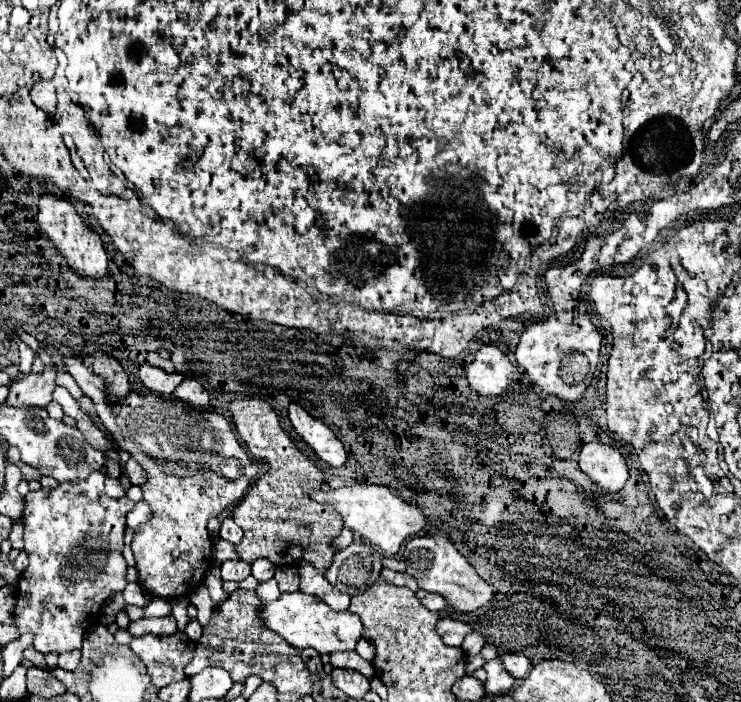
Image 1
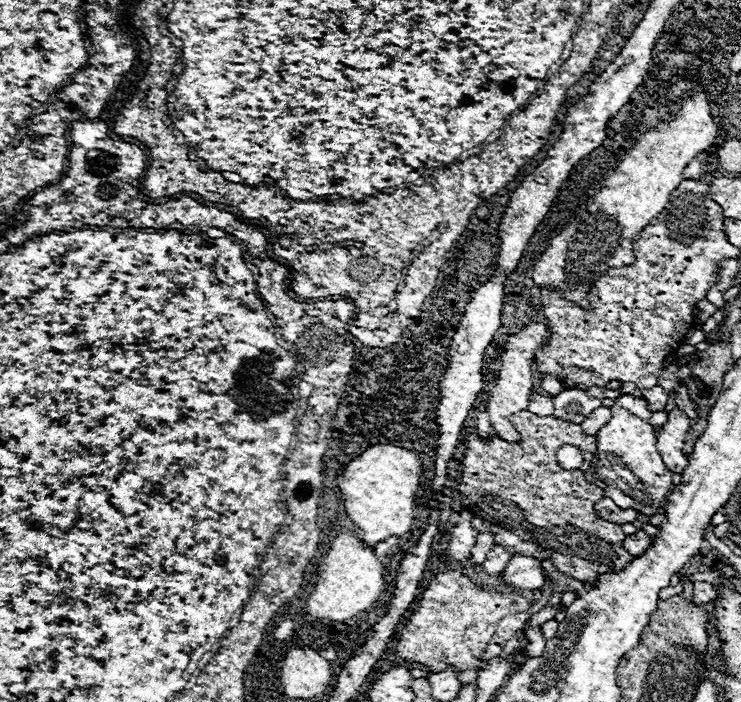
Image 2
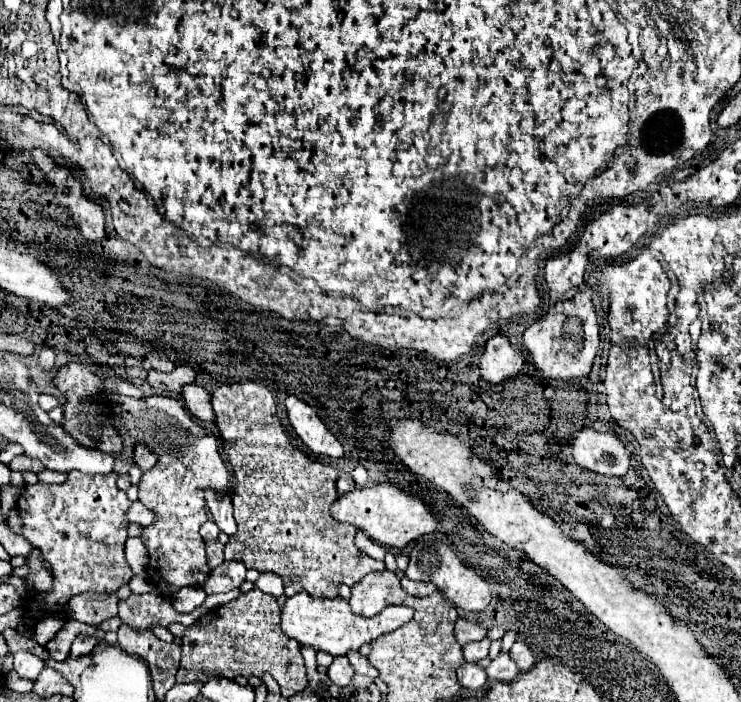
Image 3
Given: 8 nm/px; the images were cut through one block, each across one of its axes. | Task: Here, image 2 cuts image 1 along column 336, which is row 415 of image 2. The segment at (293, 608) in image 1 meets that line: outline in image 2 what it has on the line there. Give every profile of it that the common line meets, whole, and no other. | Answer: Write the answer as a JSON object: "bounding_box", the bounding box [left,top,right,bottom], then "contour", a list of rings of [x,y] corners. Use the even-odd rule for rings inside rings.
{"bounding_box":[586,394,672,516],"contour":[[[624,394],[614,402],[616,404],[610,408],[612,418],[600,428],[596,438],[598,444],[594,456],[604,468],[586,472],[586,480],[602,488],[604,494],[620,508],[632,508],[638,514],[654,516],[668,502],[668,494],[672,492],[672,472],[668,472],[660,452],[656,450],[656,434],[650,426],[652,412],[644,398],[634,398],[630,394]]]}

